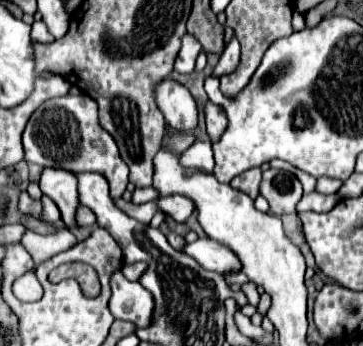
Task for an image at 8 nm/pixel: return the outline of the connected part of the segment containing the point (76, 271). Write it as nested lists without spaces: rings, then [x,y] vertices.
[[[65,263],[65,265],[59,265],[57,269],[53,269],[49,273],[49,281],[51,283],[59,283],[65,277],[73,277],[73,279],[81,281],[81,289],[83,289],[83,293],[87,297],[97,297],[101,293],[99,279],[97,279],[95,271],[89,265],[83,265],[83,263]]]

